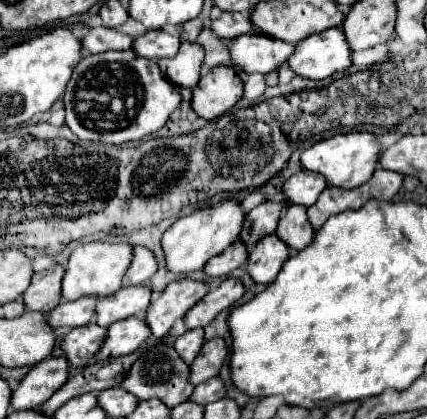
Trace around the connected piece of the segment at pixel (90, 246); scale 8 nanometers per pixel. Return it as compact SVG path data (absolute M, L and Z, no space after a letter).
M89 241L79 245L67 263L67 271L63 277L63 301L75 301L85 295L107 297L121 287L123 275L127 273L133 259L133 245L129 243L109 243L109 241Z

